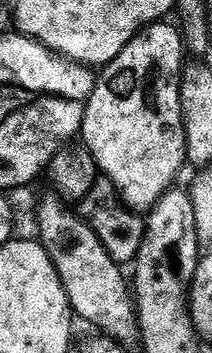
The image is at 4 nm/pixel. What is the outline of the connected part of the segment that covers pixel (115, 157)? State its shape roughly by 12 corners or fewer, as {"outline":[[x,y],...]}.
{"outline":[[150,24],[104,65],[79,133],[148,213],[186,167],[182,33]]}

